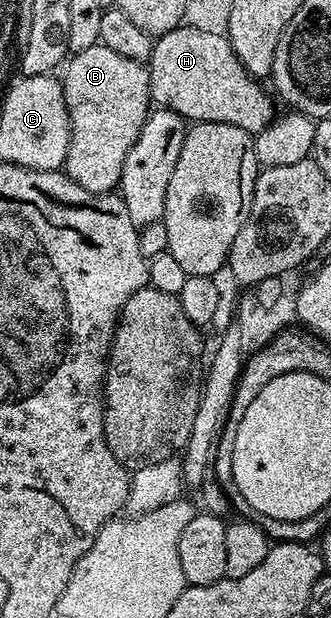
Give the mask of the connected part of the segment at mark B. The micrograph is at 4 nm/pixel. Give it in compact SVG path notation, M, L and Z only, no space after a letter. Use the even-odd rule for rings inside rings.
M98 42L90 49L75 52L67 60L63 71L64 101L70 117L70 145L63 170L78 185L82 185L82 189L93 191L96 195L111 192L120 182L126 153L130 153L130 145L138 141L138 133L142 133L142 125L150 114L147 66L130 61L130 57L121 57L114 53L114 49L106 49L106 45Z

